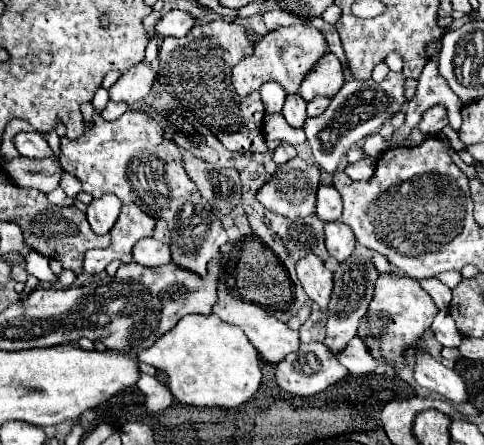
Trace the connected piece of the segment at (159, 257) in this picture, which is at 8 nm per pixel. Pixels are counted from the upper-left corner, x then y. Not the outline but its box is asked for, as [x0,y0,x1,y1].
[133,239,171,267]

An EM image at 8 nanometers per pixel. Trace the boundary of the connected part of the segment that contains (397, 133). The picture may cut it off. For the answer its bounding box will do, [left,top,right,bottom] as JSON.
[387,61,461,147]

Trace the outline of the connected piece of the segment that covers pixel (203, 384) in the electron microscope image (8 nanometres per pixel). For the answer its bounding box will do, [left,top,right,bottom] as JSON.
[139,315,261,407]

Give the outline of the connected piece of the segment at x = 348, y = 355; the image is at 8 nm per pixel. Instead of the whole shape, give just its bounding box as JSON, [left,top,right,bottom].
[333,337,385,375]

